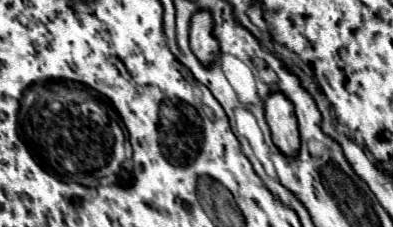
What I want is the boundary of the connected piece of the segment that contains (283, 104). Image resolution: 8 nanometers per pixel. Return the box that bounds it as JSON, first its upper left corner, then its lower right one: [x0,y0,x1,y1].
[265,93,301,157]

